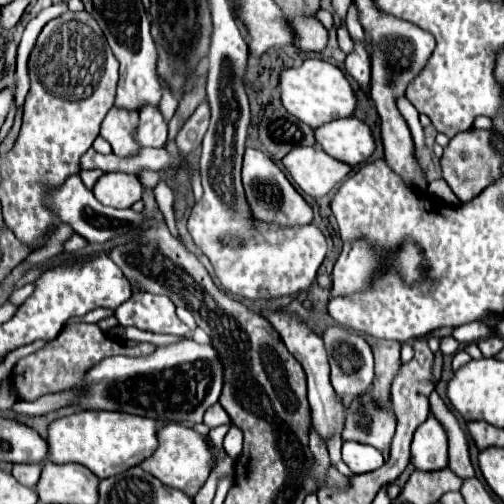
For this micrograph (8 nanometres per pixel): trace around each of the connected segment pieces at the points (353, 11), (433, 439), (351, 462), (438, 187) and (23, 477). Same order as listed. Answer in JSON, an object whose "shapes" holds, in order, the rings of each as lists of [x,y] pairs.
{"shapes":[[[[355,4],[349,6],[349,12],[347,12],[347,18],[345,18],[345,26],[349,30],[349,34],[355,38],[355,40],[363,40],[365,32],[363,32],[363,26],[359,22],[359,10]]],[[[429,416],[417,430],[411,442],[411,464],[417,470],[433,472],[447,466],[447,434],[439,420]]],[[[343,442],[343,462],[351,468],[355,474],[371,472],[383,466],[383,456],[377,448],[369,444],[355,444],[355,442]]],[[[435,180],[435,182],[431,182],[431,184],[429,184],[429,194],[437,196],[439,200],[443,200],[445,204],[449,204],[449,206],[453,206],[453,208],[461,206],[459,198],[451,192],[451,188],[447,186],[447,182],[445,182],[445,180]]],[[[35,462],[33,464],[13,464],[11,474],[19,484],[33,488],[41,476],[41,468],[43,468],[43,464],[35,464]]]]}

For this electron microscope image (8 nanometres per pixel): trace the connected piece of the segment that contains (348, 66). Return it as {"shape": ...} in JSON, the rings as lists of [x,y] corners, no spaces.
{"shape":[[[355,44],[355,52],[345,58],[345,70],[359,84],[361,90],[367,90],[367,84],[371,80],[371,62],[367,52],[363,52],[359,44]]]}

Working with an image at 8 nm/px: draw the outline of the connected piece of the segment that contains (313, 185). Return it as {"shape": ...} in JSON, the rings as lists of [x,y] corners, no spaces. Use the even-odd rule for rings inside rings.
{"shape":[[[319,146],[293,148],[281,162],[299,188],[313,198],[331,192],[351,172],[351,166],[327,156]]]}

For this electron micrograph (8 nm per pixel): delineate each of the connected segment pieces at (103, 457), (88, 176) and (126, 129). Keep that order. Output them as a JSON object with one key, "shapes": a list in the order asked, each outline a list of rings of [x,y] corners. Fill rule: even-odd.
{"shapes":[[[[81,410],[53,420],[47,426],[47,460],[55,464],[77,462],[89,468],[97,478],[111,478],[127,468],[141,464],[157,448],[157,424],[151,418],[133,416],[125,412]]],[[[93,168],[93,170],[79,172],[79,176],[81,176],[83,184],[85,184],[89,190],[93,190],[93,186],[95,186],[95,182],[97,182],[97,178],[99,178],[101,174],[103,174],[103,170],[99,170],[99,168]]],[[[111,108],[101,124],[101,136],[111,144],[113,152],[119,156],[131,156],[137,152],[139,144],[131,138],[135,124],[139,120],[137,112],[125,112],[123,108]]]]}

